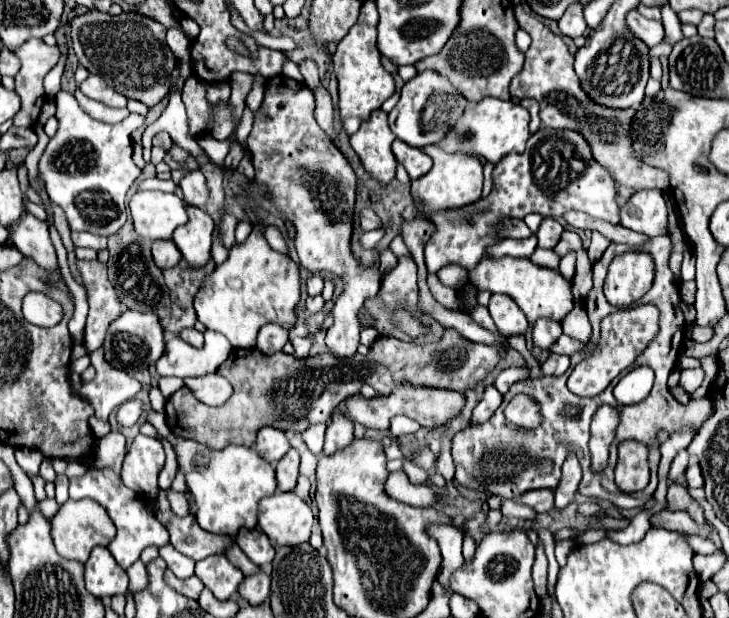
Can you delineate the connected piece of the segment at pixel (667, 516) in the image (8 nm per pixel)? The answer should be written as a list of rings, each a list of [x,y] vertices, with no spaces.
[[[662,510],[650,516],[650,524],[652,528],[664,528],[664,530],[672,530],[672,532],[684,532],[684,534],[698,534],[708,538],[710,536],[710,526],[698,526],[696,522],[692,522],[692,518],[686,512],[670,512],[670,510]]]

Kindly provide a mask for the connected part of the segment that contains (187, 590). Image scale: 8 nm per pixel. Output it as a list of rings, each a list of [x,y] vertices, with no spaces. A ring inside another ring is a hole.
[[[170,570],[164,572],[164,580],[166,580],[166,584],[168,584],[170,588],[174,588],[176,592],[180,592],[180,594],[184,594],[184,596],[188,596],[188,598],[194,598],[194,600],[200,596],[200,592],[202,592],[202,588],[204,588],[204,584],[202,584],[196,576],[190,576],[190,578],[186,578],[186,580],[180,580],[180,578],[176,578]]]

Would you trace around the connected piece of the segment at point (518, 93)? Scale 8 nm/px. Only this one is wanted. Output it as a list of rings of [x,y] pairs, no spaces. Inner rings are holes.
[[[518,4],[514,8],[518,26],[524,28],[532,36],[532,44],[526,52],[526,62],[520,74],[514,76],[514,84],[510,84],[510,96],[516,98],[534,98],[540,104],[540,120],[548,128],[572,128],[580,132],[588,144],[592,146],[594,158],[612,172],[618,184],[626,184],[632,188],[662,188],[668,186],[668,174],[664,170],[646,166],[632,154],[632,138],[630,126],[634,110],[612,110],[594,104],[578,84],[578,76],[572,68],[574,56],[568,52],[564,40],[554,34],[548,26],[544,26],[538,18],[526,14]]]

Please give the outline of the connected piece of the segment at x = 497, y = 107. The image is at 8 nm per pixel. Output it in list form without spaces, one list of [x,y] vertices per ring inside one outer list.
[[[484,98],[476,104],[470,104],[470,108],[466,108],[462,116],[458,116],[456,124],[452,124],[448,136],[436,142],[436,146],[444,152],[464,152],[470,156],[482,156],[488,162],[496,164],[508,152],[524,152],[526,140],[530,138],[528,122],[530,116],[520,104],[504,102],[498,98]]]

